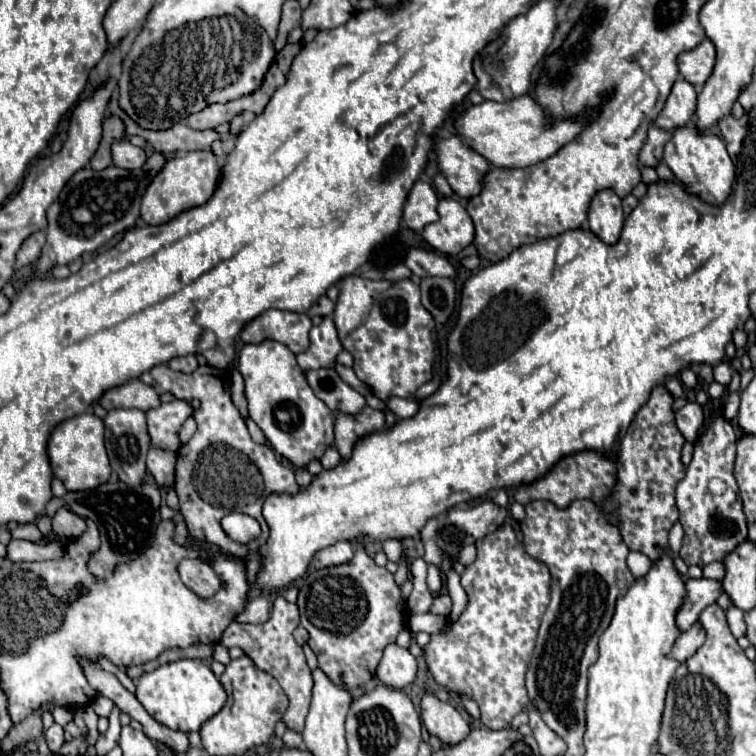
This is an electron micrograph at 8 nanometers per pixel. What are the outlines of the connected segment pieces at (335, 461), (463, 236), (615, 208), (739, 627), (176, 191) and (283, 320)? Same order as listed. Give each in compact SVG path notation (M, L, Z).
M331 445L329 449L325 449L325 453L323 453L323 457L321 457L321 465L323 465L323 469L333 469L335 465L339 465L339 461L341 461L341 455L337 453L337 449Z
M451 197L439 199L437 213L439 221L425 225L423 239L439 253L457 255L473 241L473 219L465 211L465 207Z
M611 189L599 191L589 207L589 231L607 245L613 245L619 239L623 221L621 199Z
M731 607L727 611L727 621L729 621L729 627L731 627L731 633L739 639L747 633L747 625L745 625L745 619L743 619L743 611L737 609L737 607Z
M193 151L193 153L173 157L171 161L167 161L163 171L147 187L141 203L141 219L147 225L163 225L165 221L177 217L177 213L203 205L213 195L219 175L221 171L211 151Z
M269 309L255 317L243 331L241 341L243 343L261 343L261 341L277 341L289 347L295 355L305 353L309 347L309 329L311 319L305 313L291 313L291 311L279 311Z

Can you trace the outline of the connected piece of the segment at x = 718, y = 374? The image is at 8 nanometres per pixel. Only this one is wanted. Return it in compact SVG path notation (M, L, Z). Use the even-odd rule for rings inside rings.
M721 361L719 365L715 365L713 373L715 373L715 381L721 383L723 387L727 387L729 381L731 381L731 377L733 377L733 369L731 369L731 365L727 361Z

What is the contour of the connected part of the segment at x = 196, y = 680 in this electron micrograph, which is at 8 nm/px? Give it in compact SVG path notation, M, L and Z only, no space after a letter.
M181 659L167 665L161 665L155 671L143 673L137 681L135 691L137 701L145 707L145 711L159 721L161 725L169 729L177 729L183 733L199 731L201 725L211 719L215 713L221 711L221 707L227 701L227 695L219 683L219 679L213 675L213 671L199 659Z

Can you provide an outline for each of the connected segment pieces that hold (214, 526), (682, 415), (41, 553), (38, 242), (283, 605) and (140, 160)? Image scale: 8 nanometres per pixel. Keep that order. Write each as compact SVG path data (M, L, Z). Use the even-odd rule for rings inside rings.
M157 365L149 373L141 375L143 383L153 385L159 393L169 391L177 399L199 399L201 409L195 411L197 431L189 443L177 451L175 489L179 495L179 511L185 517L187 529L193 537L219 545L223 551L235 555L255 553L269 535L267 523L261 515L265 497L271 493L297 493L299 485L293 475L293 467L279 461L269 445L259 445L251 439L245 421L229 395L229 371L217 367L197 367L195 373L179 373L169 365ZM229 513L245 513L259 521L261 535L249 543L233 541L223 529L221 519Z
M687 403L683 409L679 409L675 413L675 421L677 421L679 431L691 443L697 439L697 431L703 425L703 419L705 419L705 415L703 415L703 407L699 403Z
M13 539L7 545L7 557L11 561L45 561L45 559L59 559L63 555L61 543L47 543L39 545L33 541Z
M37 231L33 235L29 235L25 239L25 243L21 245L21 249L17 251L17 263L15 263L15 269L21 269L25 265L31 265L37 261L37 257L41 255L41 249L45 245L45 231Z
M277 597L273 603L273 611L267 623L263 625L247 625L247 623L237 623L233 621L223 637L221 643L229 649L229 647L241 647L245 651L245 655L249 655L255 665L267 673L271 673L283 687L283 691L289 697L289 709L283 715L283 721L287 725L287 729L293 729L297 733L303 731L305 725L305 717L307 717L307 709L311 703L311 689L313 689L313 677L311 677L311 669L307 667L303 649L295 643L293 639L293 631L299 625L299 611L295 603L287 603L283 597Z
M129 141L115 143L111 147L111 153L113 153L113 165L121 167L121 169L139 169L147 159L145 151L131 145Z

